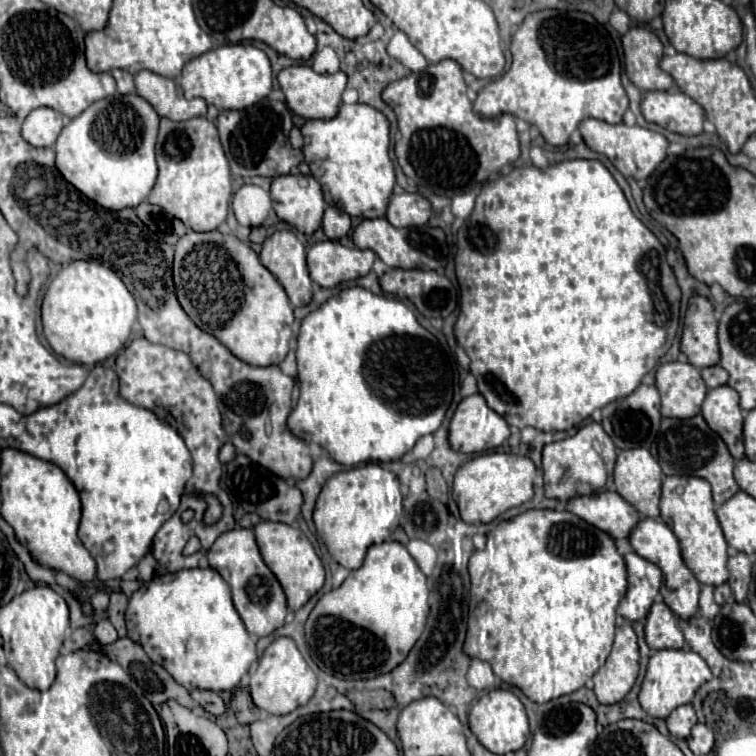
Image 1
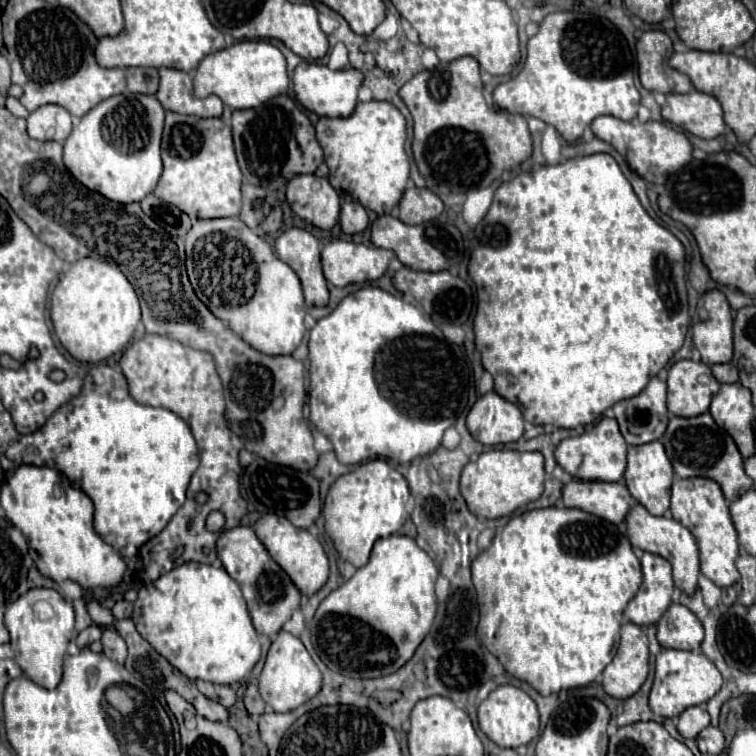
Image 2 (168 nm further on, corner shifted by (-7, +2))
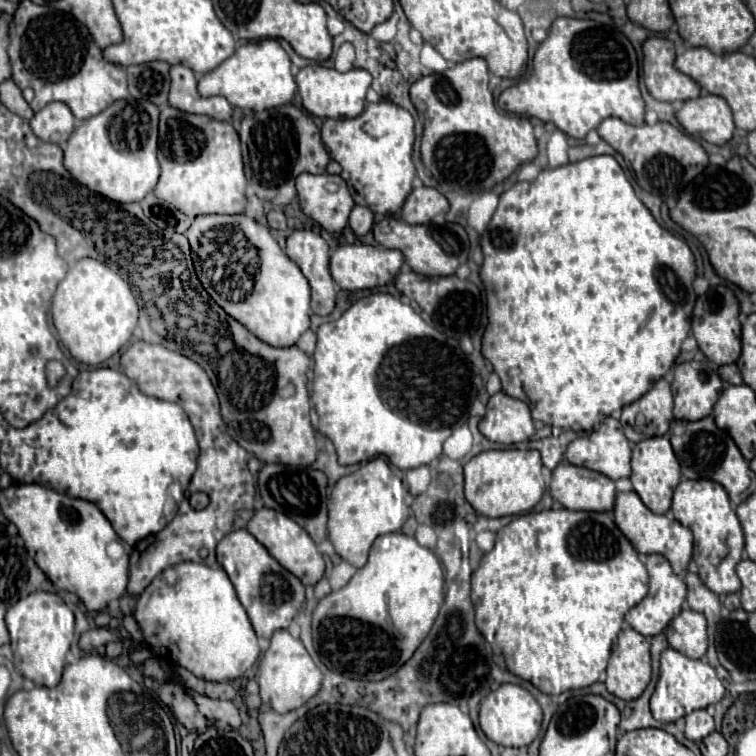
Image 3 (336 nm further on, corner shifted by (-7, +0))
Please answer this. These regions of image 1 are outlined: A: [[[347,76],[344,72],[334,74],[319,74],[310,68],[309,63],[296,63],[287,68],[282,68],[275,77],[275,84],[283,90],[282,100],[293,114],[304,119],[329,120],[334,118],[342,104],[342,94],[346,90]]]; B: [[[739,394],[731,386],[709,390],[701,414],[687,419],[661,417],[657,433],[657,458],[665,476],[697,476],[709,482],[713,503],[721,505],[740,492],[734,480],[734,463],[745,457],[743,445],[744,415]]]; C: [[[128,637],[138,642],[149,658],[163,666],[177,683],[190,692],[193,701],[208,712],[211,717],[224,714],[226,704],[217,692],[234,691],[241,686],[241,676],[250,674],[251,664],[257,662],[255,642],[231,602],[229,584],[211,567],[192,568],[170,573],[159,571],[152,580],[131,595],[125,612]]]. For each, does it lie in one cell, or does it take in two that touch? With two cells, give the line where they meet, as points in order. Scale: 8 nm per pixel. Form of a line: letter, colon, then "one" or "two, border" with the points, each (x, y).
A: one
B: two, border (703, 416), (704, 421), (720, 437), (735, 461)
C: two, border (216, 692), (194, 689), (190, 693)

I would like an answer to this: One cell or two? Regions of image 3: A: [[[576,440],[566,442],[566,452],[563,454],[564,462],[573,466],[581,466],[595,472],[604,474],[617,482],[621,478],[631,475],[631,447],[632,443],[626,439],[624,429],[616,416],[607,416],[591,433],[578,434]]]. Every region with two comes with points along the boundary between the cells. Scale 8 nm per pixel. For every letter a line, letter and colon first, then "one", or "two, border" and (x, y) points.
A: one

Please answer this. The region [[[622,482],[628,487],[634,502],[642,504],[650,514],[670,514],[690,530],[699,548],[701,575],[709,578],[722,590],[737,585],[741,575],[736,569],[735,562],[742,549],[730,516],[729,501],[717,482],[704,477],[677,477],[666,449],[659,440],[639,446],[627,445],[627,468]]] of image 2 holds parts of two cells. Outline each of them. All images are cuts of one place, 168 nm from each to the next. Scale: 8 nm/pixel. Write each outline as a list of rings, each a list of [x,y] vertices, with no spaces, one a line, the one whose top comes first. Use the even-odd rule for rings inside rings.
[[[653,440],[639,446],[627,445],[627,468],[622,482],[628,487],[634,502],[642,504],[650,514],[654,516],[668,514],[671,504],[671,488],[675,477],[673,466],[662,442]]]
[[[675,477],[671,488],[671,504],[668,511],[671,517],[686,526],[696,538],[699,548],[699,567],[701,575],[719,586],[720,589],[733,587],[740,581],[740,572],[735,562],[742,549],[738,533],[730,516],[729,501],[714,480],[704,477]]]

